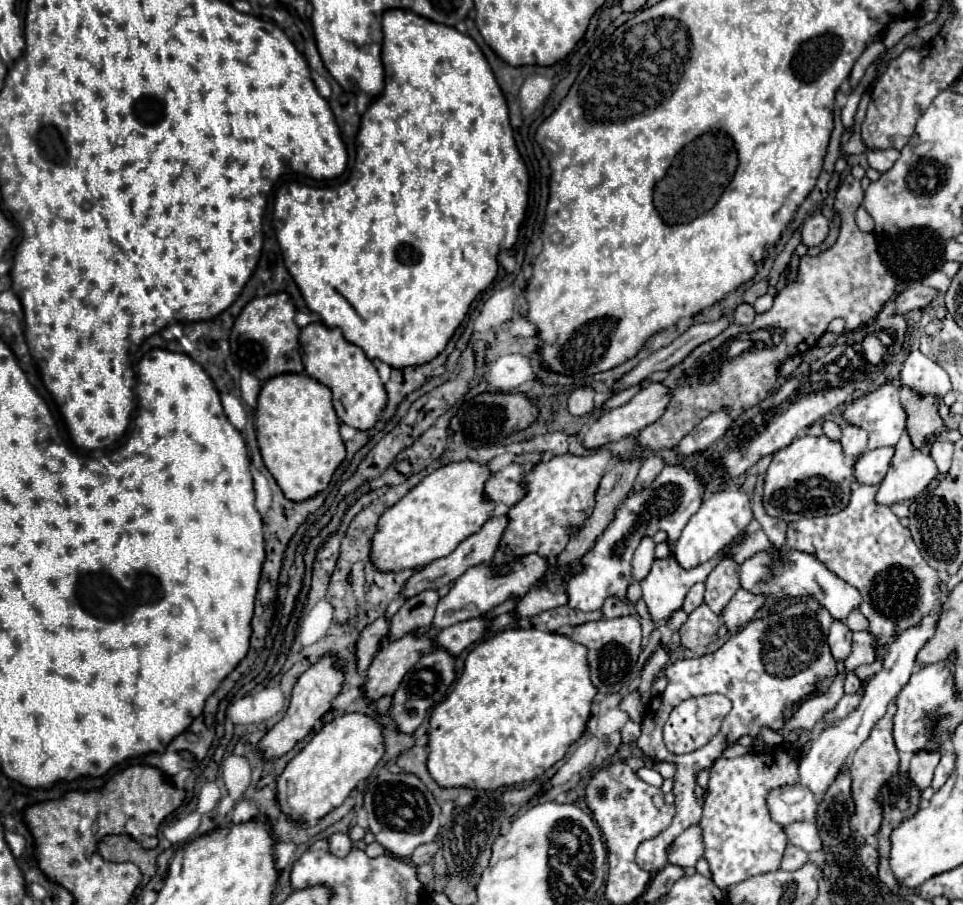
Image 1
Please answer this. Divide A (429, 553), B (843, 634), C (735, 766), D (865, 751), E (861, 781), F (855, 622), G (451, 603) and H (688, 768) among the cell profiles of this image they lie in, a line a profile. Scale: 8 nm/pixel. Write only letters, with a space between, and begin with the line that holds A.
A
B
C
D E
F
G
H

